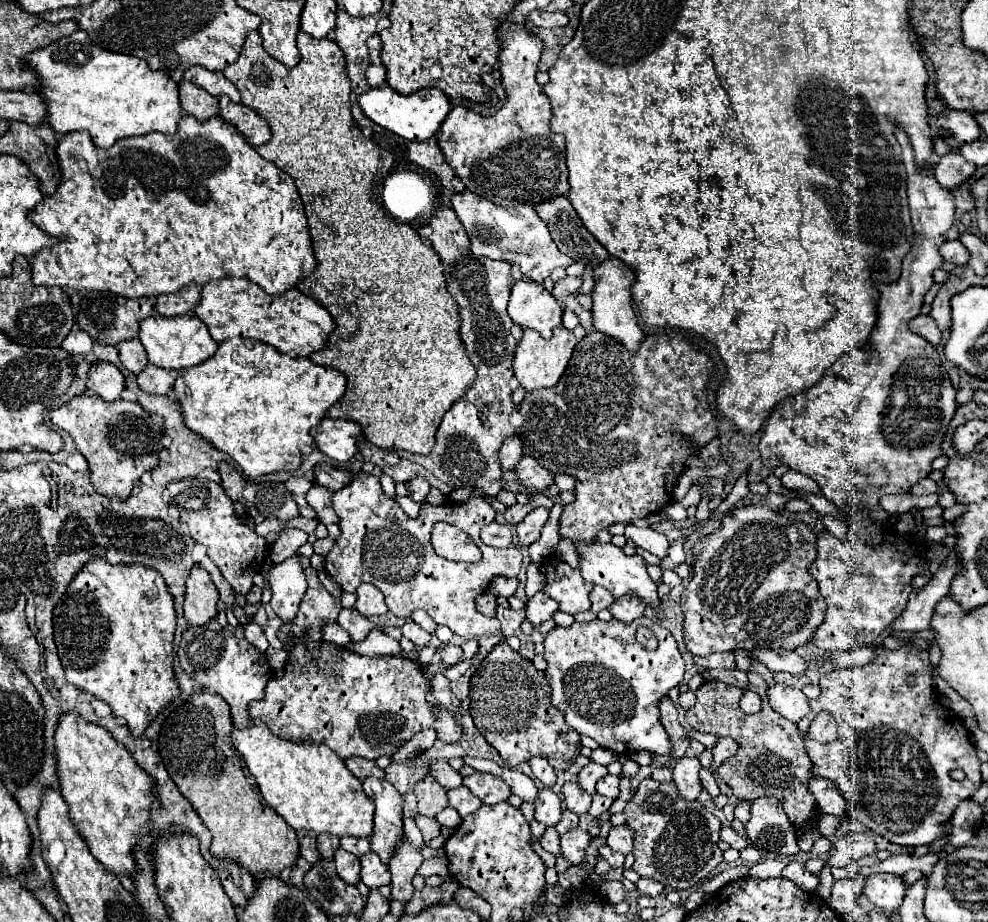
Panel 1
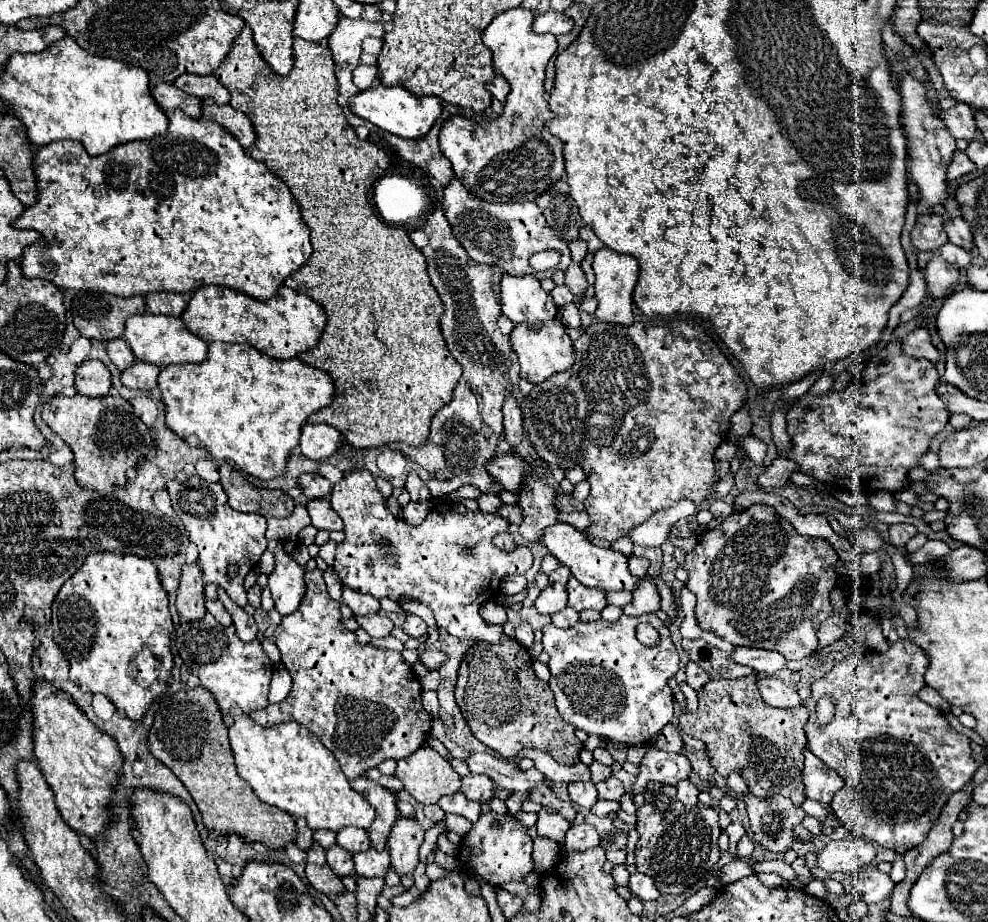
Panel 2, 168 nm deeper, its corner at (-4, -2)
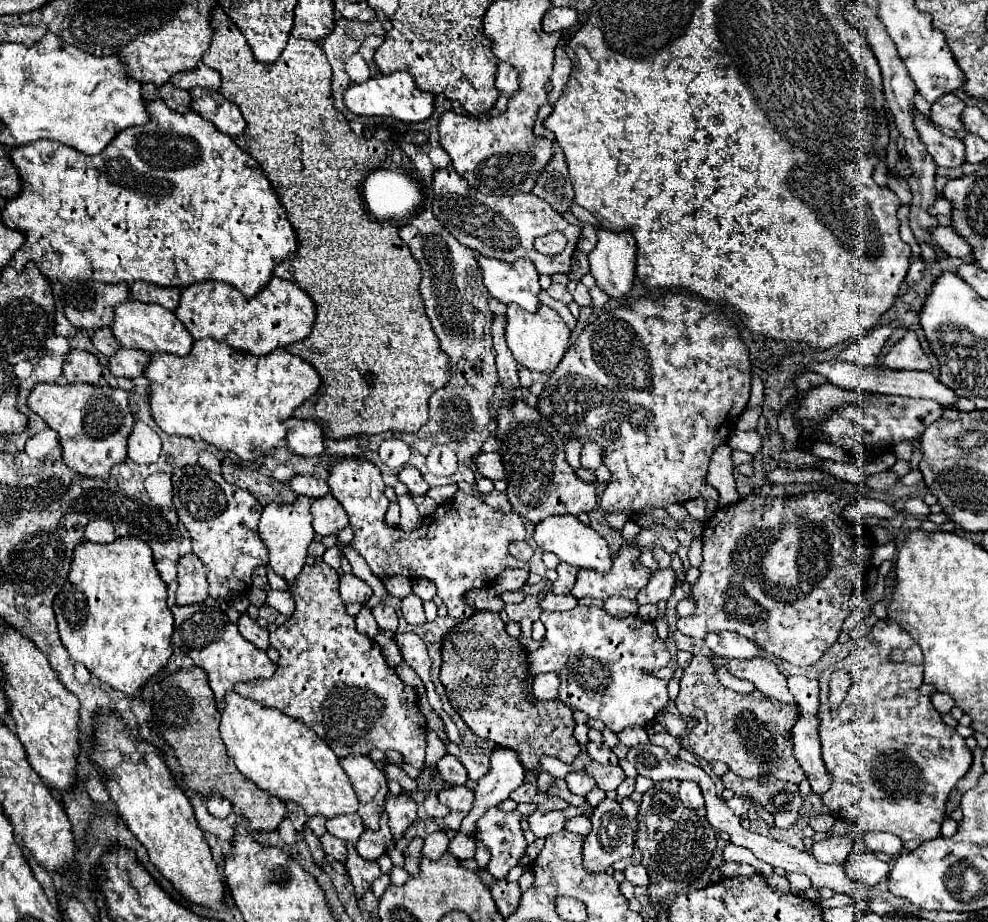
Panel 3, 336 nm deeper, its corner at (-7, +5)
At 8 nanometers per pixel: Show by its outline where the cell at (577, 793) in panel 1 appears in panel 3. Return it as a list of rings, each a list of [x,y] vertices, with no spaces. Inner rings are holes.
[[[581,770],[581,772],[569,772],[563,780],[567,782],[567,788],[573,794],[579,794],[579,796],[585,796],[595,786],[595,780],[591,776],[587,776],[585,770]]]

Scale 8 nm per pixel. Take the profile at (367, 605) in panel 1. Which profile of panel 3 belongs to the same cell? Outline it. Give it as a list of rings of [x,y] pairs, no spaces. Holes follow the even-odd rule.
[[[343,574],[343,576],[341,576],[339,592],[341,592],[341,600],[343,600],[345,604],[353,604],[353,602],[365,604],[365,602],[373,596],[373,590],[369,588],[369,584],[363,582],[363,580],[359,580],[359,578],[353,576],[353,574]]]

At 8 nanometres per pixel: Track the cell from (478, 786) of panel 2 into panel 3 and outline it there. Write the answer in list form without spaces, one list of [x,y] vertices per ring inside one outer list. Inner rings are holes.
[[[445,754],[443,758],[439,758],[437,760],[437,770],[439,770],[439,776],[445,782],[453,782],[453,784],[465,784],[467,782],[467,770],[457,760],[457,756]]]

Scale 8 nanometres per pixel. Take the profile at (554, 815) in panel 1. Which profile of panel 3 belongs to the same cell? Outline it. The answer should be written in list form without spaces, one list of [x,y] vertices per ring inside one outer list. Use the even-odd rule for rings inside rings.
[[[533,812],[529,818],[529,830],[537,836],[537,838],[547,838],[559,830],[563,830],[565,826],[565,816],[561,812]]]

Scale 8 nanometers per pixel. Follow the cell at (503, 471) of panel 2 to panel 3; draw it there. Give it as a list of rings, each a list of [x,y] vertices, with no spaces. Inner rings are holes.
[[[481,452],[481,454],[477,454],[477,458],[473,462],[475,462],[475,468],[481,476],[491,478],[491,480],[503,480],[505,478],[505,470],[503,470],[501,458],[497,452]]]

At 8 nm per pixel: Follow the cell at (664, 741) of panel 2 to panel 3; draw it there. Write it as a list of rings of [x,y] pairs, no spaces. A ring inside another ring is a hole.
[[[667,732],[651,734],[651,736],[649,736],[649,742],[655,744],[655,746],[663,746],[673,758],[677,758],[677,754],[679,754],[679,750],[681,750],[681,742],[679,742],[679,738],[675,738],[675,736],[667,734]]]

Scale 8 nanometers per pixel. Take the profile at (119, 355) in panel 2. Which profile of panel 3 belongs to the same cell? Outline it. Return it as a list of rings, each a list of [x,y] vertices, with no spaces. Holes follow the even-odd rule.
[[[105,326],[105,328],[97,328],[97,330],[93,332],[91,340],[93,340],[93,346],[95,346],[101,354],[105,354],[105,356],[111,356],[111,354],[119,348],[119,344],[115,342],[115,338],[113,338],[109,326]]]

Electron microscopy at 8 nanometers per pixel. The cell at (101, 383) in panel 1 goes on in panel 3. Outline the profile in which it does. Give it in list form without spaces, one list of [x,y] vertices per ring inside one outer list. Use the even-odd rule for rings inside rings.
[[[69,350],[63,362],[63,376],[67,382],[97,384],[101,378],[99,360],[85,350]]]

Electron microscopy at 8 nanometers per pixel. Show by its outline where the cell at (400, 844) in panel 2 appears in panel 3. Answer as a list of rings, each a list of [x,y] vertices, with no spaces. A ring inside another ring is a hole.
[[[387,794],[385,798],[385,812],[389,816],[389,826],[391,826],[391,834],[395,840],[399,840],[403,836],[403,832],[415,822],[417,818],[417,804],[413,802],[413,798],[409,794]]]

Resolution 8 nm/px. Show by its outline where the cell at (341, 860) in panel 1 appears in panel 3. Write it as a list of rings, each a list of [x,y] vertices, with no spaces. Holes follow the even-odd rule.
[[[323,834],[319,840],[321,840],[321,846],[323,846],[325,854],[333,856],[333,858],[339,860],[339,862],[345,862],[347,850],[345,850],[345,842],[343,842],[343,840],[339,840],[339,838],[331,836],[331,834]]]

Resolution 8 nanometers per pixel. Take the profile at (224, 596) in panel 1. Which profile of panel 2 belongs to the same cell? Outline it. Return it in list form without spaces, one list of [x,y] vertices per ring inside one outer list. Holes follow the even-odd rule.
[[[218,589],[218,599],[224,603],[224,607],[228,609],[228,613],[232,615],[232,621],[236,625],[236,633],[242,641],[254,641],[256,639],[256,621],[252,615],[248,615],[242,607],[238,607],[228,593],[224,593],[224,589]]]

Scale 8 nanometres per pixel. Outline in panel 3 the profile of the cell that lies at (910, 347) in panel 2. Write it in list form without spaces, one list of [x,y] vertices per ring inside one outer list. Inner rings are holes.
[[[909,330],[885,354],[883,366],[891,368],[891,370],[929,370],[931,368],[931,362],[923,354],[921,344],[919,344],[915,332]]]

